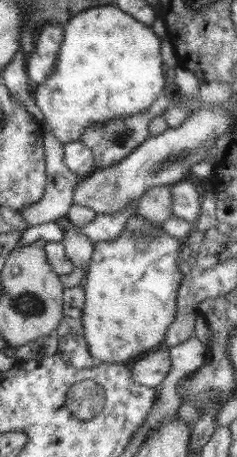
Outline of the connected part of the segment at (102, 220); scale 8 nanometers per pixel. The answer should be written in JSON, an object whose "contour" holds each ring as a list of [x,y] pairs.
{"contour":[[[132,200],[132,202],[130,202],[123,211],[119,211],[119,213],[113,213],[113,215],[96,215],[95,219],[89,222],[89,224],[85,224],[85,226],[81,228],[75,226],[75,228],[81,229],[81,232],[83,232],[92,243],[115,240],[119,238],[125,230],[127,220],[129,220],[131,216],[137,215],[137,203],[138,200]]]}

